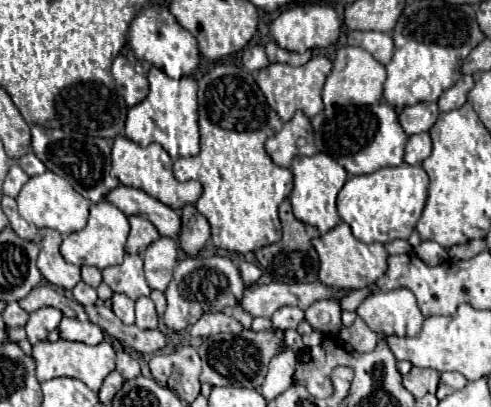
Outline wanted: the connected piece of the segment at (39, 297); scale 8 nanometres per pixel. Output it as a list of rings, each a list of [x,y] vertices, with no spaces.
[[[38,285],[38,287],[34,287],[24,299],[18,301],[18,305],[24,311],[28,311],[28,313],[32,313],[32,311],[36,311],[40,307],[56,307],[66,317],[80,319],[80,321],[86,319],[86,311],[84,311],[84,307],[80,303],[76,303],[74,299],[70,299],[68,295],[64,295],[62,291],[58,291],[58,289],[50,287],[50,285]]]

